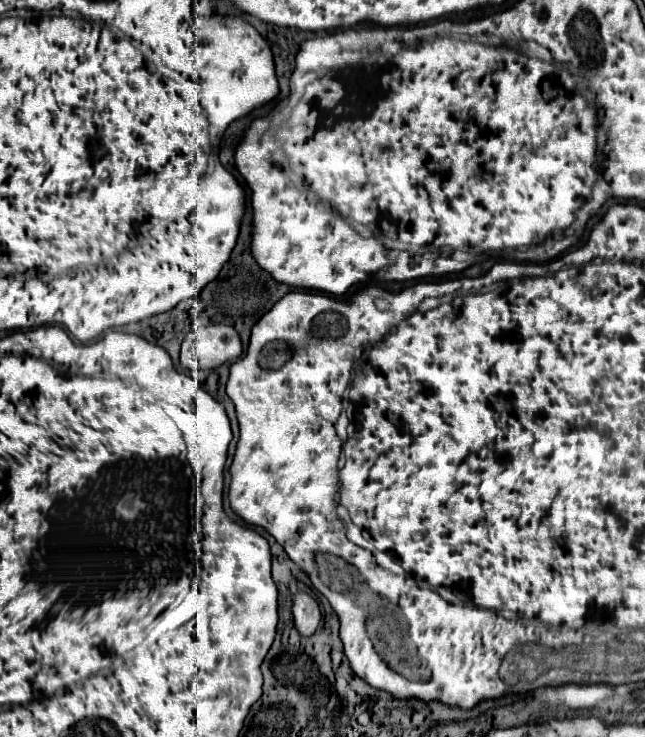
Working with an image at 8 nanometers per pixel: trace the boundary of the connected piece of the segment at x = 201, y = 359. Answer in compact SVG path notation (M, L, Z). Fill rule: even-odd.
M209 325L209 327L201 327L201 329L195 329L191 331L183 345L181 345L181 363L187 367L187 369L196 369L189 372L191 375L193 371L200 371L200 369L217 369L221 367L223 363L227 361L235 361L239 355L243 353L243 343L241 343L241 337L239 333L229 327L229 325Z

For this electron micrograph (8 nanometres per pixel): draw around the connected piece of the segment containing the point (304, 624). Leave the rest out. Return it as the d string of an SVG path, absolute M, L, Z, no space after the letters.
M297 593L293 599L293 617L295 617L295 627L299 629L301 635L307 637L315 633L321 621L321 611L317 601L307 593Z

